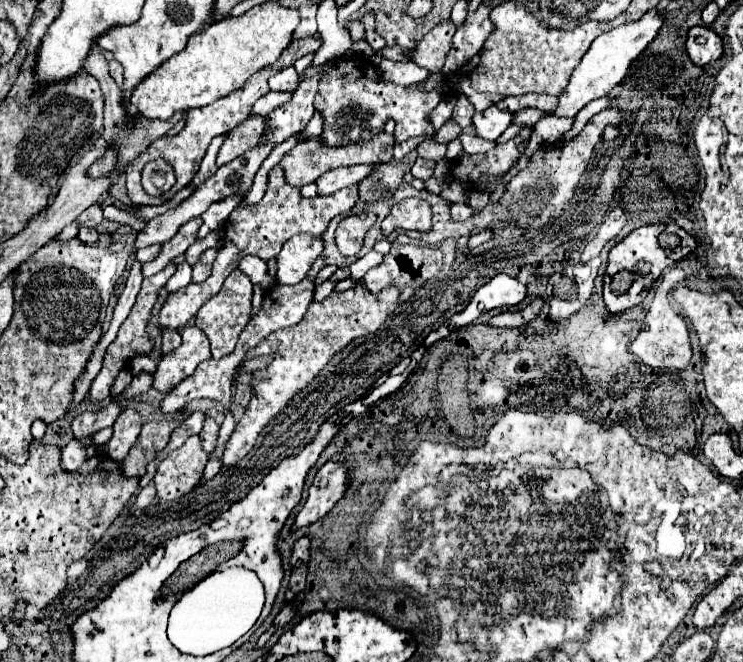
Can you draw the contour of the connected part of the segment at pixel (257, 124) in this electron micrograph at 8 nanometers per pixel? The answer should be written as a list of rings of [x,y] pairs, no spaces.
[[[251,115],[247,121],[239,123],[235,129],[231,129],[219,149],[217,155],[217,167],[227,165],[229,161],[241,157],[247,149],[259,147],[263,143],[263,137],[267,135],[267,119],[263,115]]]

